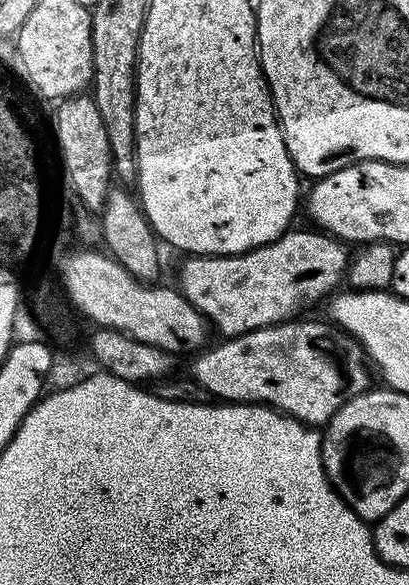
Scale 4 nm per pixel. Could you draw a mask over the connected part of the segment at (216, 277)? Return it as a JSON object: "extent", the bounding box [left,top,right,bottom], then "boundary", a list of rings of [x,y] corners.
{"extent":[177,229,348,337],"boundary":[[[287,229],[279,239],[242,255],[183,258],[186,260],[178,271],[177,290],[207,321],[218,326],[222,337],[293,320],[301,307],[333,296],[339,290],[338,282],[348,275],[348,251],[346,255],[347,248],[339,240],[318,229],[294,230]]]}

